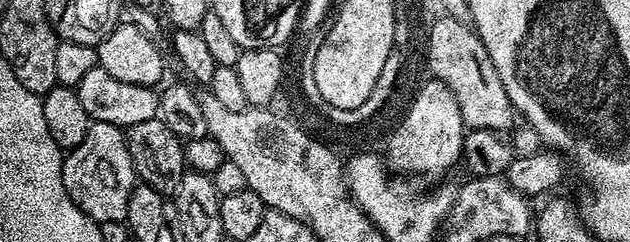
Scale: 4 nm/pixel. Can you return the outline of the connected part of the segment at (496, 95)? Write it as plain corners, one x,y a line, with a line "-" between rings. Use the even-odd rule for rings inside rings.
438,16
433,19
430,34
434,41
434,67
429,73
456,96
463,123
472,130
509,131
509,126
516,119
514,105
508,100
508,92
504,92
504,84
473,25
466,23
465,26
458,18

